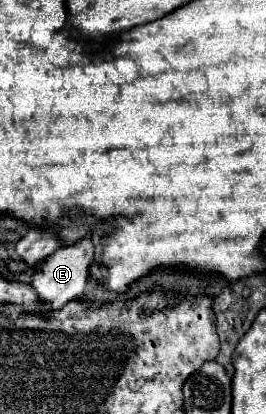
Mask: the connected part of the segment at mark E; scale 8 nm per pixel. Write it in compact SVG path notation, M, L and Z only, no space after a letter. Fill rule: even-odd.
M86 235L86 249L80 241L76 241L74 245L66 245L66 247L60 247L56 253L52 253L38 269L36 269L36 275L32 279L32 285L38 293L38 297L42 301L48 301L48 303L54 303L54 309L60 309L64 307L68 301L72 299L78 299L84 289L86 289L86 283L90 279L90 265L92 265L92 259L94 259L94 243L90 239L90 235Z

